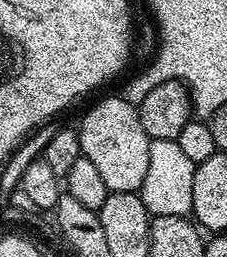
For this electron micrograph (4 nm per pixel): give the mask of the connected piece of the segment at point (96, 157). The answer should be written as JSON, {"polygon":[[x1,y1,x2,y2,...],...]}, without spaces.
{"polygon":[[127,96,104,97,97,105,92,105,84,113,84,118,78,124,80,134,80,152,94,168,102,174,109,193,134,193,139,191,146,179,146,167,150,167,150,151,152,150,153,138,146,135,146,127,142,127,140,110]]}

